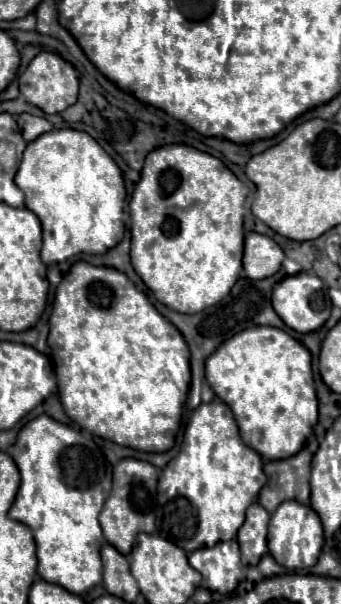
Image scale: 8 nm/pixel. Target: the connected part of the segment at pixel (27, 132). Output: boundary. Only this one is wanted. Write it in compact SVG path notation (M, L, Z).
M20 114L18 116L18 126L22 130L22 136L26 142L36 140L40 134L46 134L52 130L52 124L46 118L32 116L32 114Z

